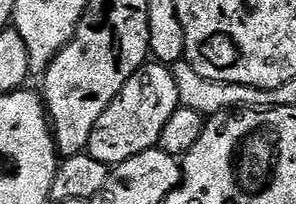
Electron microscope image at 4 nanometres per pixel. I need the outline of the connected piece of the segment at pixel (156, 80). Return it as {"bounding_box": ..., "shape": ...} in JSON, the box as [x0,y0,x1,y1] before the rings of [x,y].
{"bounding_box":[86,63,181,167],"shape":[[[145,63],[138,72],[130,75],[114,103],[102,111],[102,119],[98,119],[90,135],[86,153],[104,165],[115,167],[126,159],[134,159],[134,155],[142,155],[142,151],[157,148],[162,127],[166,127],[170,115],[174,115],[178,108],[181,104],[171,68],[159,63]]]}

